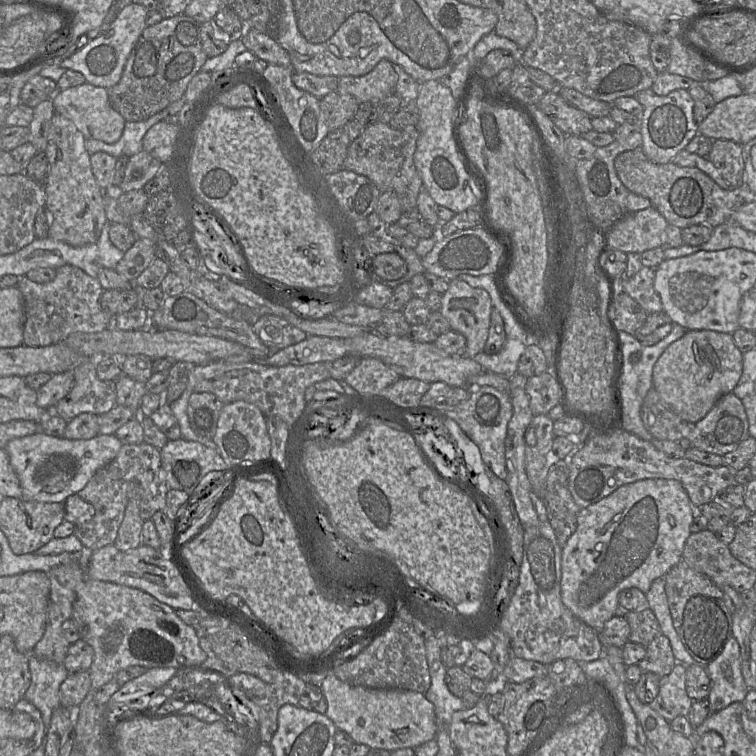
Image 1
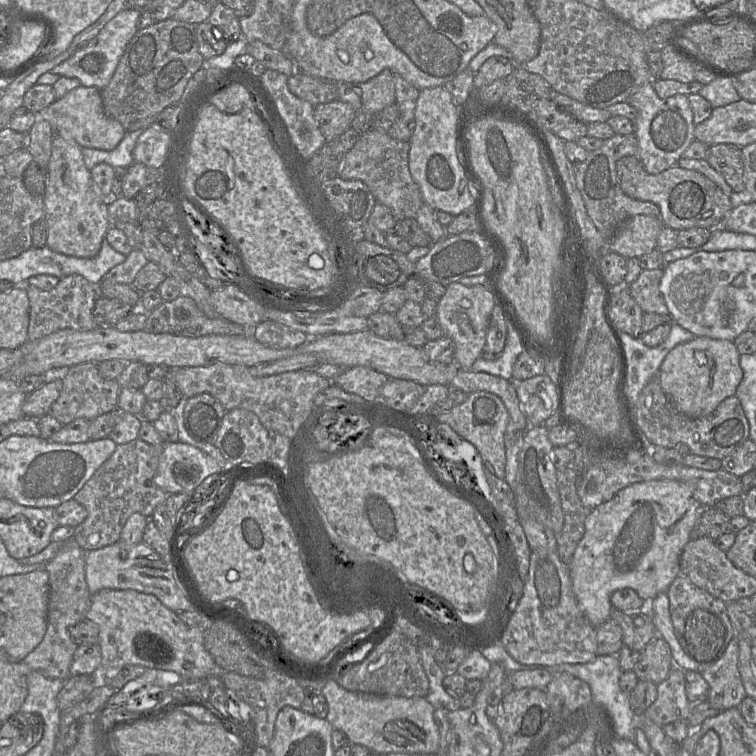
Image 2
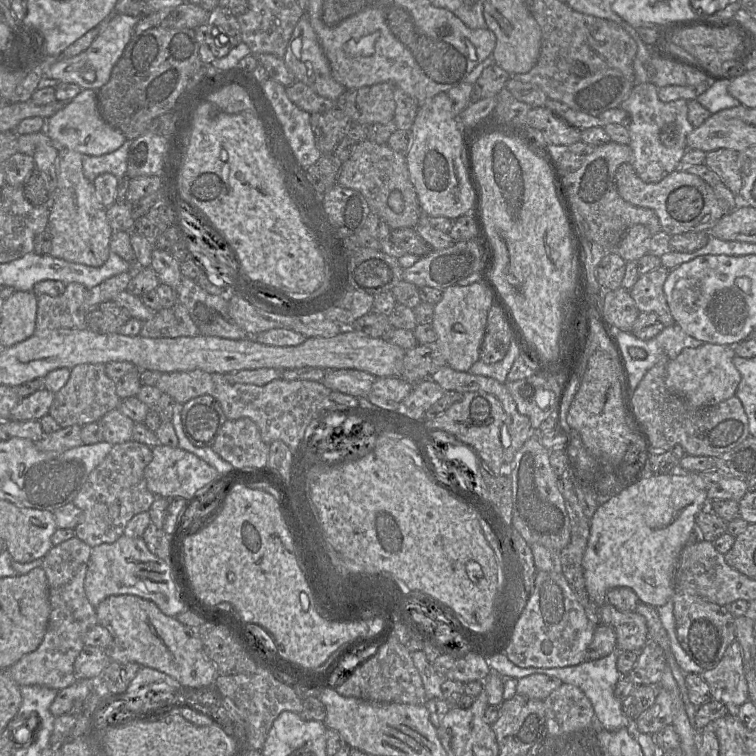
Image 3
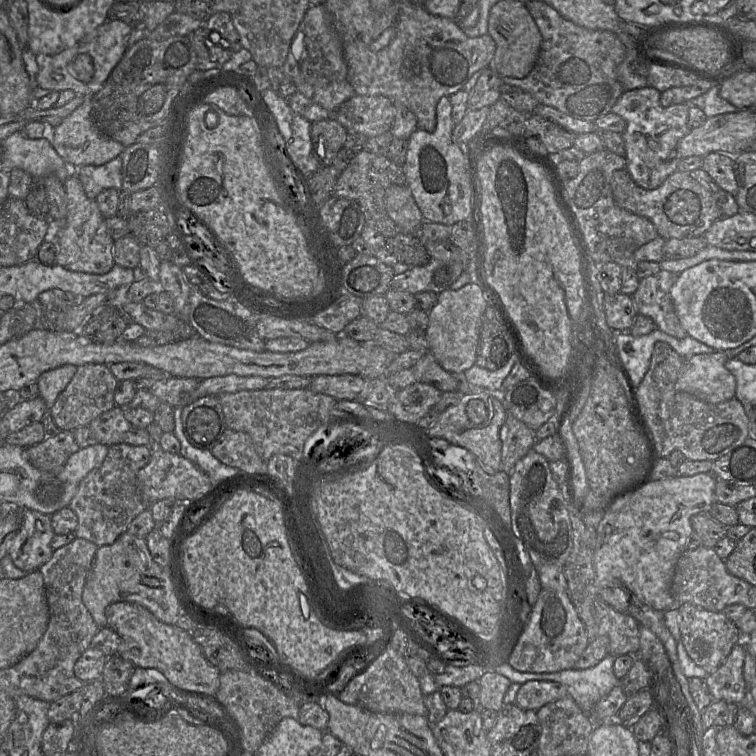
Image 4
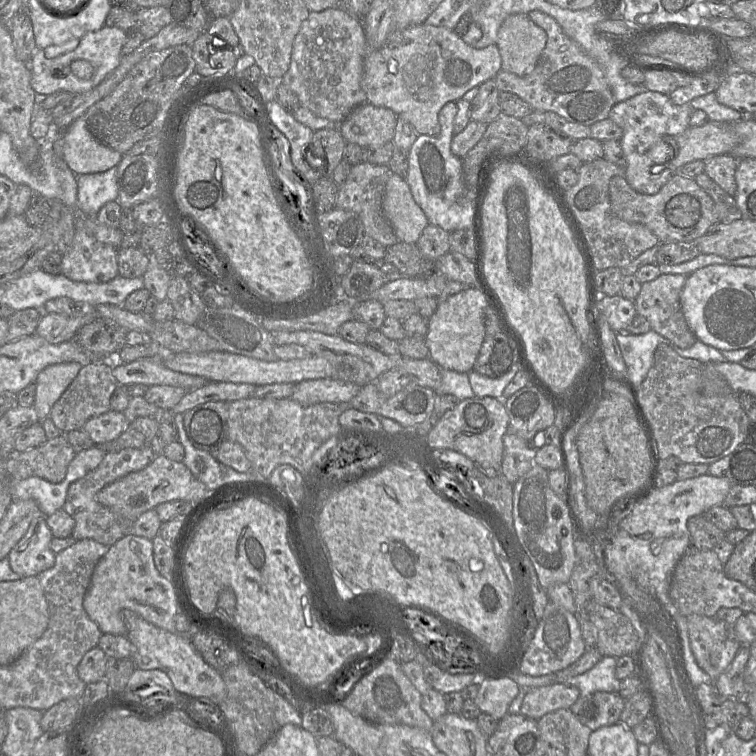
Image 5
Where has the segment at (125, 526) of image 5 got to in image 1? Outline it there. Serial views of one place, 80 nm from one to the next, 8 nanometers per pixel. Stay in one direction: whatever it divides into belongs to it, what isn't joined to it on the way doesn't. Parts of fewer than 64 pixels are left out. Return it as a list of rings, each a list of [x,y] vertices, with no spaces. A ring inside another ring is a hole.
[[[124,444],[117,456],[106,466],[98,470],[86,486],[77,495],[92,504],[95,508],[93,518],[76,526],[74,535],[81,541],[87,552],[94,552],[108,545],[113,545],[118,529],[124,519],[128,502],[129,483],[139,483],[142,489],[142,498],[139,504],[140,516],[151,520],[157,511],[164,511],[166,506],[167,486],[161,468],[160,449],[147,444]]]

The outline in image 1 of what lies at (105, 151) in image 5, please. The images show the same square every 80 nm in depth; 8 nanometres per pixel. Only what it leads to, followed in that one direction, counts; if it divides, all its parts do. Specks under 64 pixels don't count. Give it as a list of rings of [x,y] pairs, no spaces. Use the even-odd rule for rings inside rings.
[[[85,82],[65,90],[57,90],[51,100],[55,113],[70,119],[85,139],[95,139],[114,144],[122,136],[126,121],[111,106],[106,88]]]

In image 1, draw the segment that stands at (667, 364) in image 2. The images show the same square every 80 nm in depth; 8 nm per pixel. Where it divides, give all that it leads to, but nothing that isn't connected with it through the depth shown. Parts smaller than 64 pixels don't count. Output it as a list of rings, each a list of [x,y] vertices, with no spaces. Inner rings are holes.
[[[688,330],[681,338],[670,344],[653,367],[653,388],[663,403],[684,421],[701,420],[725,394],[731,393],[742,374],[742,353],[735,346],[732,334],[712,330]]]

